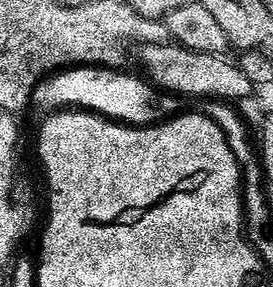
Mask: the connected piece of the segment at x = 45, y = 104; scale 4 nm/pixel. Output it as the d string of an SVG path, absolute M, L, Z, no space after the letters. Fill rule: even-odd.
M71 66L56 71L35 85L30 103L40 108L40 113L50 114L56 110L74 106L79 110L90 110L131 126L147 126L156 119L158 112L171 114L176 111L176 97L171 94L155 96L156 89L150 83L126 76L123 72L110 72L107 66ZM175 108L175 109L174 109ZM155 116L155 117L154 117Z

